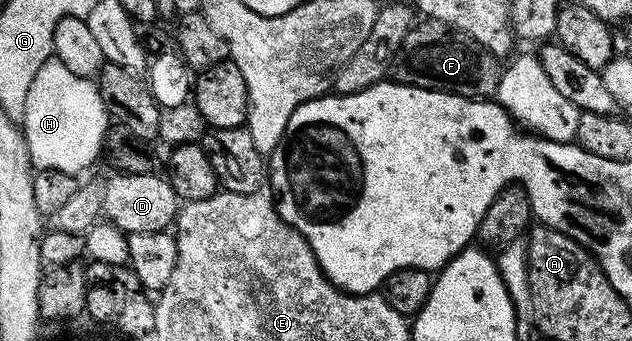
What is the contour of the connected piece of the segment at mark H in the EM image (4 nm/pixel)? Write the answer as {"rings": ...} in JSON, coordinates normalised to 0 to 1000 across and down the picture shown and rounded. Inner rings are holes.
{"rings":[[[73,176],[52,229],[40,290],[33,384],[43,411],[43,446],[57,496],[76,493],[127,510],[165,443],[172,331],[169,302],[157,287],[157,252],[149,232],[116,217],[103,182]]]}

